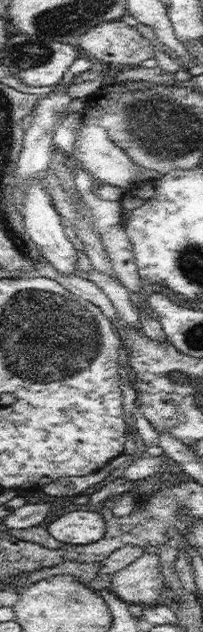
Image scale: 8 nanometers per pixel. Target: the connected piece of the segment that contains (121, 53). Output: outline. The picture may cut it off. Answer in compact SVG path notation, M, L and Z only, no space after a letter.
M121 19L111 20L86 31L78 37L76 44L78 49L86 50L98 60L105 63L121 63L126 66L139 66L145 59L155 58L153 43L137 32L135 26L125 24Z

